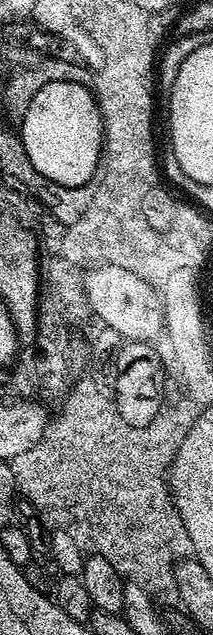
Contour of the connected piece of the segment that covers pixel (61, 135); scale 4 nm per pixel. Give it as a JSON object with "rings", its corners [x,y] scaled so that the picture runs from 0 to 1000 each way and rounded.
{"rings":[[[300,123],[207,134],[150,153],[122,180],[99,183],[94,211],[113,235],[131,235],[131,247],[207,279],[263,285],[305,294],[371,294],[418,285],[451,272],[460,252],[488,239],[479,200],[460,195],[460,180],[423,151],[380,137],[329,137],[329,128]]]}

